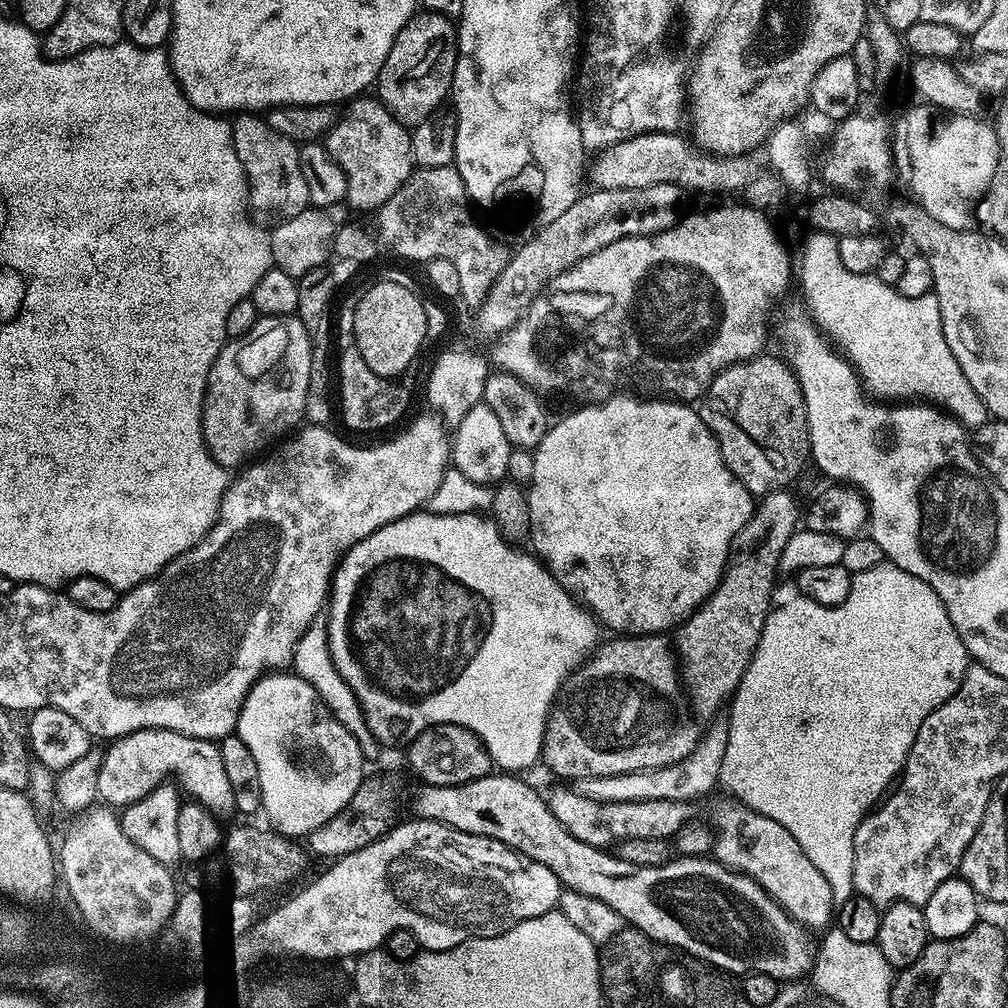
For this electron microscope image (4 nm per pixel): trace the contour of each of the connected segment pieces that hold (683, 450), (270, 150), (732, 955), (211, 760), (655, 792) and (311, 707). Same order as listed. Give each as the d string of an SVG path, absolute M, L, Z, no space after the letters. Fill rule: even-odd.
M616 394L599 404L580 406L569 412L572 412L569 416L562 417L557 424L555 421L555 423L549 427L547 434L542 438L542 442L536 445L534 449L534 474L526 488L530 514L530 544L536 547L536 549L534 549L535 555L539 557L558 583L560 583L573 598L582 602L583 607L587 608L605 629L607 629L606 627L613 628L613 633L625 634L628 636L654 636L667 633L669 630L675 629L677 626L684 623L688 617L694 615L697 610L703 607L704 603L711 598L712 592L719 586L720 580L725 574L725 569L728 567L728 558L732 551L732 542L736 539L736 535L740 533L740 528L746 526L746 522L752 517L754 497L751 492L746 490L744 483L726 466L726 462L720 453L720 447L716 441L716 436L704 425L704 419L701 418L699 411L697 411L695 407L689 406L687 403L669 403L669 401L663 398L637 398L632 394Z
M240 114L231 121L232 145L238 150L238 162L242 162L244 173L248 179L248 202L253 209L265 212L275 218L287 218L298 214L303 208L309 207L306 194L306 182L302 178L302 166L300 165L300 149L294 141L278 134L268 124L267 119L256 114Z
M492 772L480 779L448 787L425 785L421 787L418 796L417 815L421 819L441 821L464 833L492 837L510 845L514 851L554 870L565 889L572 889L578 894L590 894L590 898L606 902L610 910L617 912L631 927L644 932L657 944L671 946L673 949L681 948L682 951L697 956L705 965L722 972L761 972L773 976L777 982L796 982L799 976L807 977L813 971L818 953L817 941L812 941L813 933L796 917L789 915L787 909L747 873L728 868L707 855L680 856L671 858L662 865L636 865L634 862L624 861L611 851L595 848L592 844L574 838L554 816L547 799L520 779L522 778L514 774Z
M161 728L131 732L130 735L121 736L107 745L104 761L98 770L96 794L105 805L127 806L138 802L161 784L171 780L175 781L185 797L191 798L213 814L233 811L236 808L236 795L230 786L230 778L226 774L219 747L211 740Z
M712 722L707 731L698 740L693 752L688 757L660 768L640 769L637 772L614 774L612 777L590 777L579 781L579 789L586 796L595 800L616 804L618 801L634 800L683 800L695 801L695 796L704 796L712 787L720 784L722 754L726 754L728 741L727 723Z
M277 670L261 676L244 699L244 708L236 723L235 735L250 746L254 762L258 762L258 782L262 782L260 803L263 815L272 819L271 827L282 836L304 838L318 826L330 822L354 798L358 786L366 778L366 761L354 734L322 702L318 690L302 677L288 670Z

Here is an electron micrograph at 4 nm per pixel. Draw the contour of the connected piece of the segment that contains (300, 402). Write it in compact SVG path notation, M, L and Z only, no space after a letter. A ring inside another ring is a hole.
M293 314L291 316L260 316L257 319L256 325L252 327L250 338L232 338L225 343L224 349L218 354L218 358L208 375L208 385L204 391L204 409L202 410L204 445L207 446L208 452L214 458L214 462L218 462L223 468L229 470L239 469L241 466L247 465L253 458L259 457L265 450L271 449L281 438L287 437L304 420L306 390L310 386L312 341L313 337L310 335L309 329L304 328L299 316Z

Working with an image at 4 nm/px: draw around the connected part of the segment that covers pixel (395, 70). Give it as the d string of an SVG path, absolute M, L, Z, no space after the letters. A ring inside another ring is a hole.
M429 10L417 11L411 20L402 26L402 30L394 38L394 46L390 46L390 54L386 54L386 62L376 75L375 91L378 99L388 112L405 126L423 125L439 109L439 104L449 99L452 90L452 79L456 69L456 37L458 28L448 16Z

